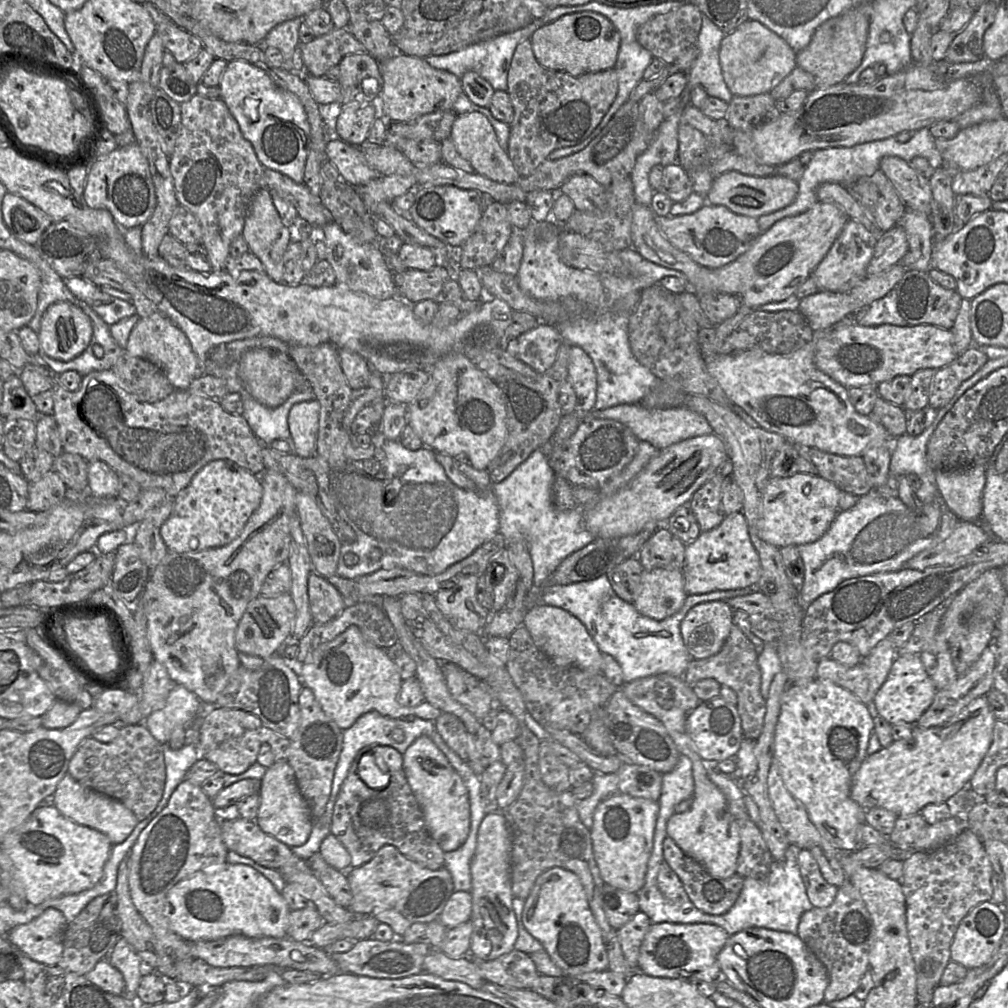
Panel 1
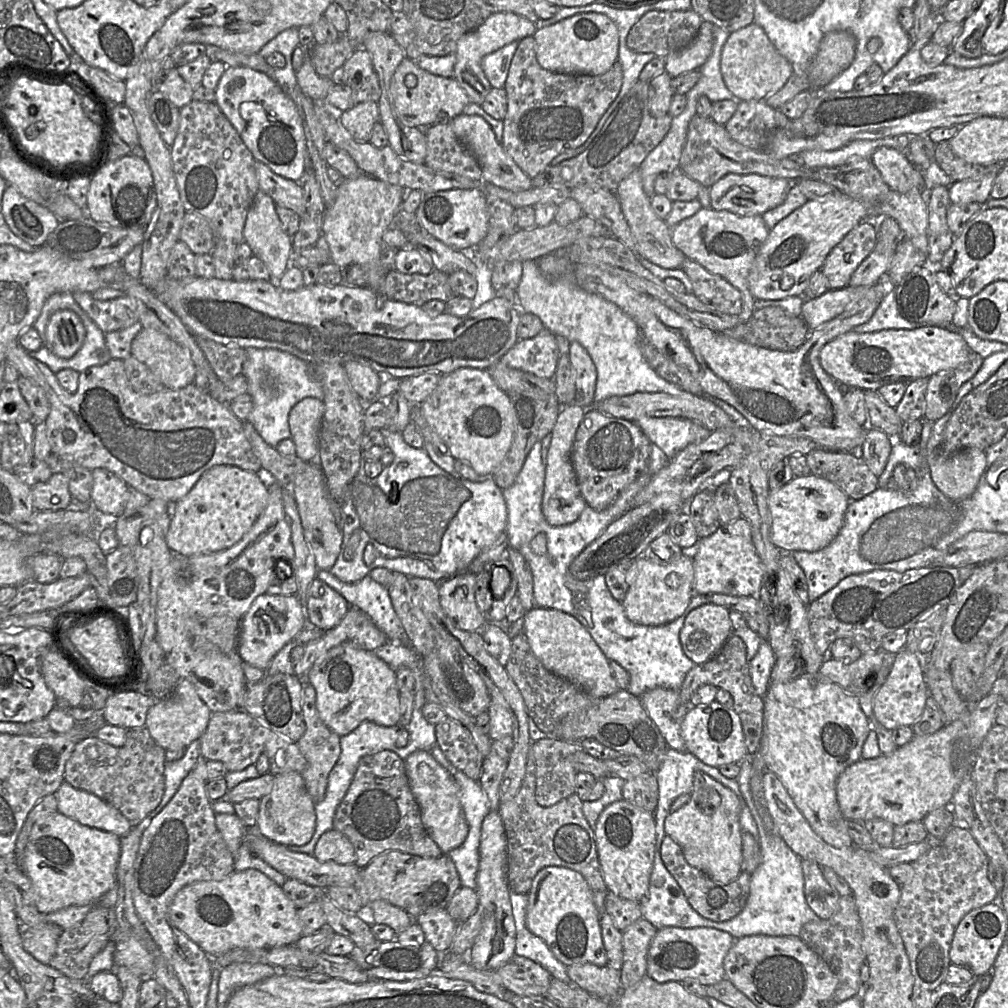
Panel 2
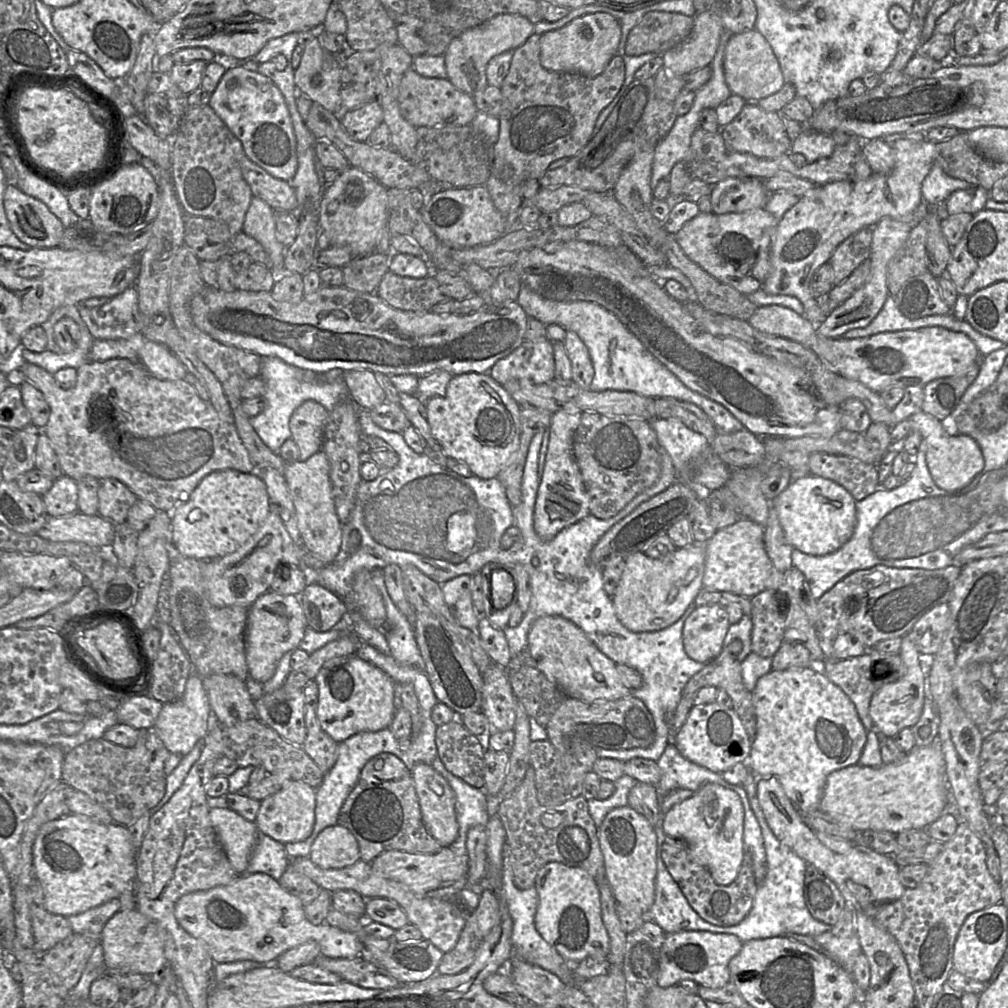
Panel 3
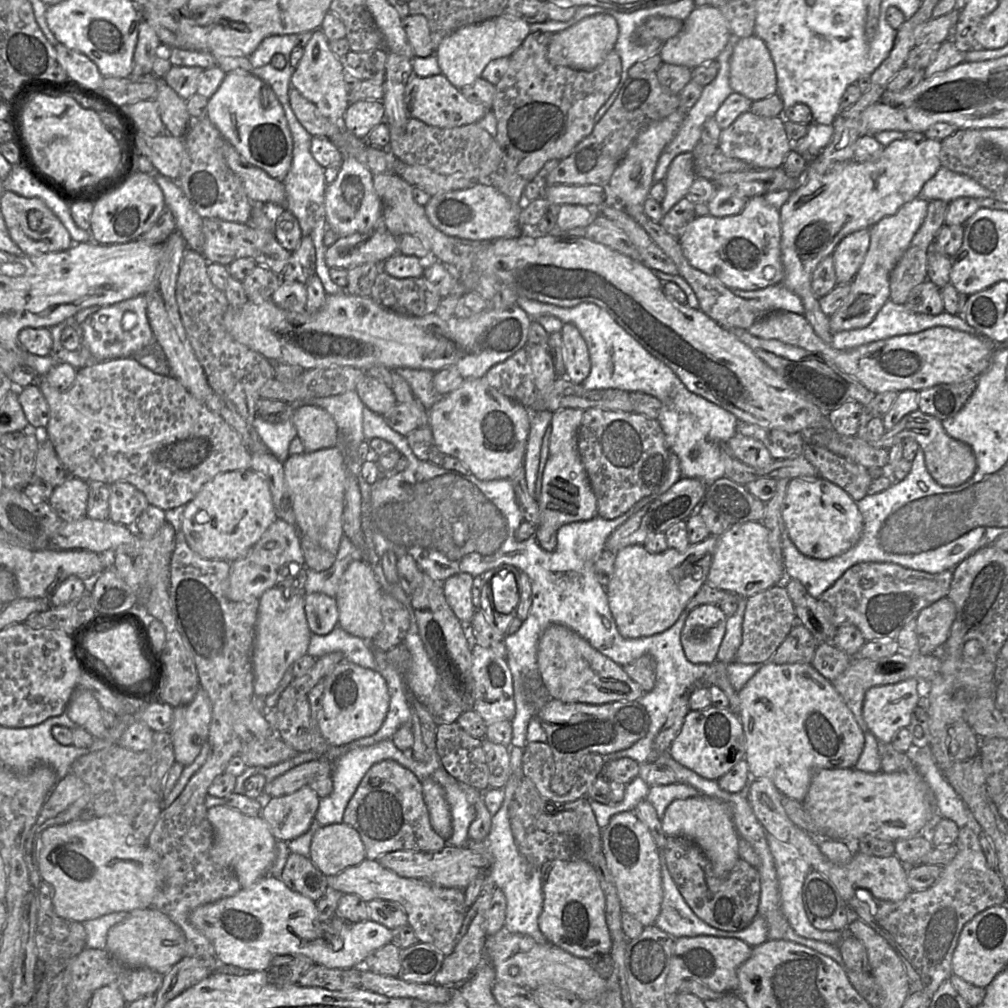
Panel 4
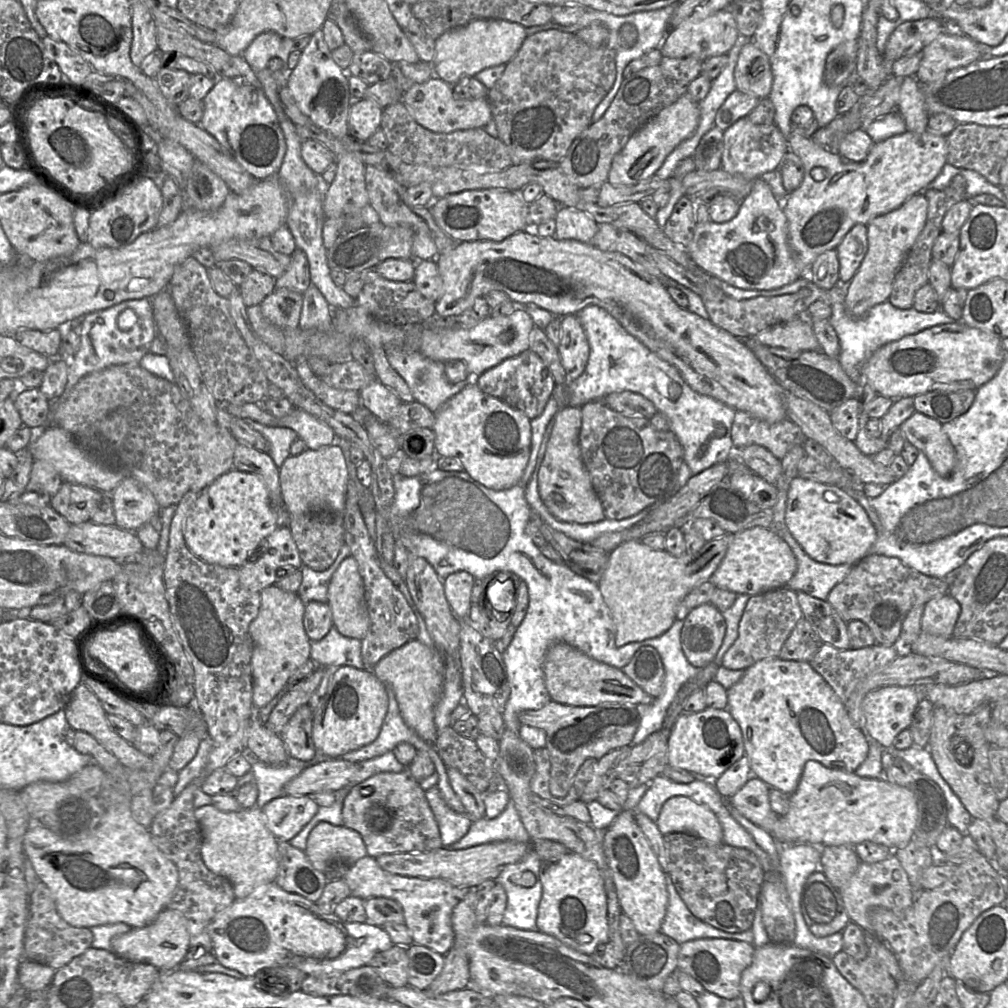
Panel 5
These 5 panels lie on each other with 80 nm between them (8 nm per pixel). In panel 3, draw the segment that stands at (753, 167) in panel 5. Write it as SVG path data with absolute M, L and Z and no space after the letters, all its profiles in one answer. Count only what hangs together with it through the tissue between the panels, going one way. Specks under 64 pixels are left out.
M747 102L740 113L720 131L726 147L733 152L748 153L766 159L791 152L793 140L783 126L781 112L765 111L756 102Z

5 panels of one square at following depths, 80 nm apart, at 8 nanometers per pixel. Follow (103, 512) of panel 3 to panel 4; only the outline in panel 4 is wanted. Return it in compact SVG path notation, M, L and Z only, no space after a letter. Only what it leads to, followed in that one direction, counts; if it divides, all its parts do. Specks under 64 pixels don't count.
M128 482L109 485L109 519L125 527L132 525L149 506L146 496Z

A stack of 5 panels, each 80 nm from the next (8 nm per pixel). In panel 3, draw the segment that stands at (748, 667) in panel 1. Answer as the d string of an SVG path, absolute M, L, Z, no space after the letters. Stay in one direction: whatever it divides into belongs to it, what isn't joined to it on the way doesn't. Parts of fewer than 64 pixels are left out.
M736 639L732 641L728 646L722 648L720 654L715 659L706 663L702 670L689 679L682 690L679 703L670 718L672 733L678 731L685 723L690 709L694 707L693 701L698 690L705 686L713 686L717 689L723 689L730 697L732 701L732 710L740 718L751 745L757 731L757 719L752 693L746 689L742 681L741 663L738 660L738 655L741 652L742 647L743 644L740 640Z

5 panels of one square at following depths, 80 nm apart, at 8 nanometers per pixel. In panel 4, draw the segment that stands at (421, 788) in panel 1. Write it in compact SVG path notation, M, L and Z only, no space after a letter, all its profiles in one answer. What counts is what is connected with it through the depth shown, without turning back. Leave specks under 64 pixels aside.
M432 777L425 779L421 785L431 826L441 838L447 840L453 833L453 827L445 791Z

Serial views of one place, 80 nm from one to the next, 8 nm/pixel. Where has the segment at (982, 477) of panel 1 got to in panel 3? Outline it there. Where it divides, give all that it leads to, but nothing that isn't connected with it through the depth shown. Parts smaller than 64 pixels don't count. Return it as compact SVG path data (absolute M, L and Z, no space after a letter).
M923 411L915 413L890 429L894 443L900 443L911 431L918 431L926 441L926 462L935 484L946 491L957 491L967 486L984 468L984 457L978 443L968 435L950 435L941 421Z

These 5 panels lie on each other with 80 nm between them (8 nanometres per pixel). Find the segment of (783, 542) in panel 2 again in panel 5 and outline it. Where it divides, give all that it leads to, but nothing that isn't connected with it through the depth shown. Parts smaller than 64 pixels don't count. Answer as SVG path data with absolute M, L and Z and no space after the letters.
M799 476L790 483L785 523L805 553L817 562L831 565L855 565L869 554L877 538L867 513L853 497L836 485Z

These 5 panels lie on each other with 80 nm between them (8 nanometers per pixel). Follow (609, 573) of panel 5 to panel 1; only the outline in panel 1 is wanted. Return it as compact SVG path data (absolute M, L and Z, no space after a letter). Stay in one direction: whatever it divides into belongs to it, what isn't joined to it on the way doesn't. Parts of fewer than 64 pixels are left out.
M657 568L642 572L639 594L633 604L640 614L660 621L677 613L682 608L686 597L682 570Z

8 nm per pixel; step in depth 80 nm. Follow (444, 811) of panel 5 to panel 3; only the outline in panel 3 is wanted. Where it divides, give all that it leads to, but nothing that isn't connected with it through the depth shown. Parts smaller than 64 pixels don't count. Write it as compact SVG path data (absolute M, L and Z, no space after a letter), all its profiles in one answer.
M437 757L434 770L441 774L453 789L455 795L455 811L459 825L457 839L449 846L458 856L467 856L467 833L477 825L486 825L489 820L487 812L487 794L485 788L477 789L450 773Z

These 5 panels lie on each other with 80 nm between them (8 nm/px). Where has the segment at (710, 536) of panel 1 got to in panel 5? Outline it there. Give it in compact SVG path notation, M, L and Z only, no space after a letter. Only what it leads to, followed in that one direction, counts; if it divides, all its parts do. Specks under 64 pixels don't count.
M753 527L731 535L726 554L710 577L716 587L737 595L759 595L787 586L797 570L796 558L788 544L773 530Z

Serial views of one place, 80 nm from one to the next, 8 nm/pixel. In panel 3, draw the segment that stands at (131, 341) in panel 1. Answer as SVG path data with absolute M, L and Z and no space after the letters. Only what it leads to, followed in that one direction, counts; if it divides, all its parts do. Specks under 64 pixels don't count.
M144 340L138 351L138 361L148 372L164 380L184 380L189 373L184 364L165 345Z

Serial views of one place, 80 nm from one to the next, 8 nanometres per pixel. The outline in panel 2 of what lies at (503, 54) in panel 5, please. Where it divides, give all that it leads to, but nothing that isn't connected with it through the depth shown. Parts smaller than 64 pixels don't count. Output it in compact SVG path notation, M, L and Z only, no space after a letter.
M499 12L491 15L479 27L459 39L455 52L456 62L453 77L465 91L471 102L480 105L492 88L481 67L483 57L511 42L532 36L536 32L535 24L536 22L532 22L518 14Z

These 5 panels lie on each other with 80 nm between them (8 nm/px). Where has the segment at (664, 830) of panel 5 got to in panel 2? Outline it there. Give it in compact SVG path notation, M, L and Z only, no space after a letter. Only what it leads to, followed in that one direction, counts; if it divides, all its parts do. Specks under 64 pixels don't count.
M697 771L690 800L667 815L664 830L682 849L686 861L722 884L729 884L741 873L742 829L737 796L707 774Z

